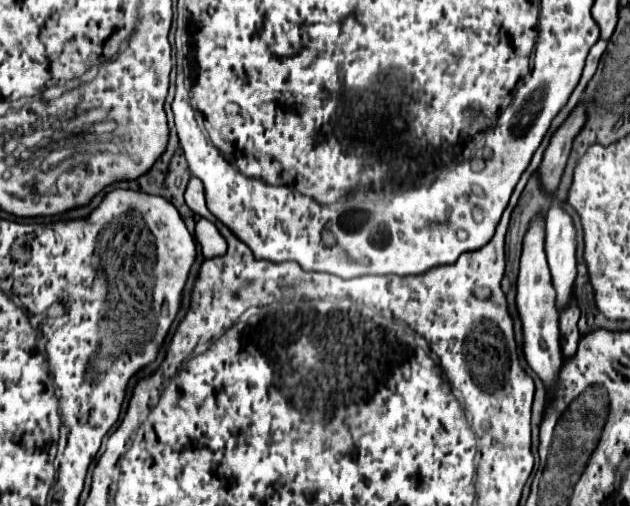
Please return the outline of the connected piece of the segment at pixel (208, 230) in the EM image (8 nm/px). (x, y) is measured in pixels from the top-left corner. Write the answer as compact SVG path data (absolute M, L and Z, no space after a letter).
M200 219L200 221L196 223L194 237L196 237L196 241L200 243L202 255L204 255L206 259L226 253L226 241L224 241L224 237L218 233L216 225L210 223L208 219Z

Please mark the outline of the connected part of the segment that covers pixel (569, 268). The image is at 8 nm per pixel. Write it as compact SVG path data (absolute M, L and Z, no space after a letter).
M552 205L546 213L546 255L558 293L556 305L562 309L576 279L576 229L572 217L560 205Z

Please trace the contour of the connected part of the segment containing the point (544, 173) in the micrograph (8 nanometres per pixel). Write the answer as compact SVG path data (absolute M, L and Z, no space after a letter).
M578 103L574 111L568 115L568 119L552 135L540 165L540 181L546 191L552 193L558 187L572 149L572 141L580 133L580 127L584 127L584 121L586 121L586 109L582 103Z

